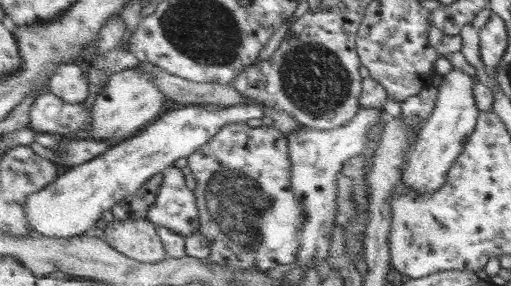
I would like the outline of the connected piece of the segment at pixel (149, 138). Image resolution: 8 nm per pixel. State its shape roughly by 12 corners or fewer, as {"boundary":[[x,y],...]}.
{"boundary":[[257,105],[167,111],[31,195],[31,225],[53,239],[95,231],[177,159]]}

